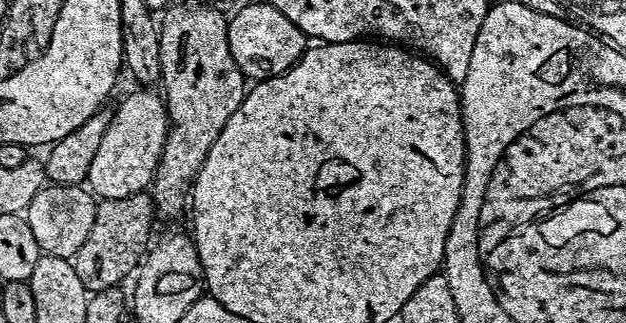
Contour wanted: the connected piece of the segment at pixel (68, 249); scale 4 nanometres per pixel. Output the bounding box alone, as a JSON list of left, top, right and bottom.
[26,183,97,261]

